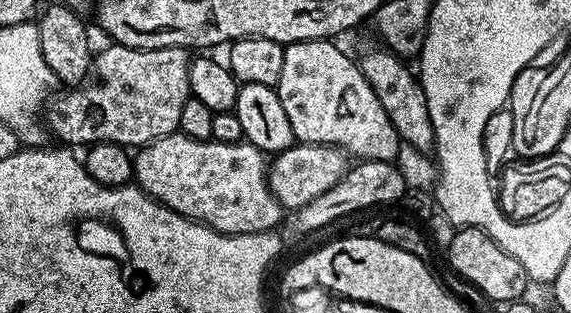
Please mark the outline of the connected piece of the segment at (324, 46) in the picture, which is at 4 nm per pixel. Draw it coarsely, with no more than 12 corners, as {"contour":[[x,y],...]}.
{"contour":[[332,40],[284,46],[297,143],[395,163],[374,88]]}

